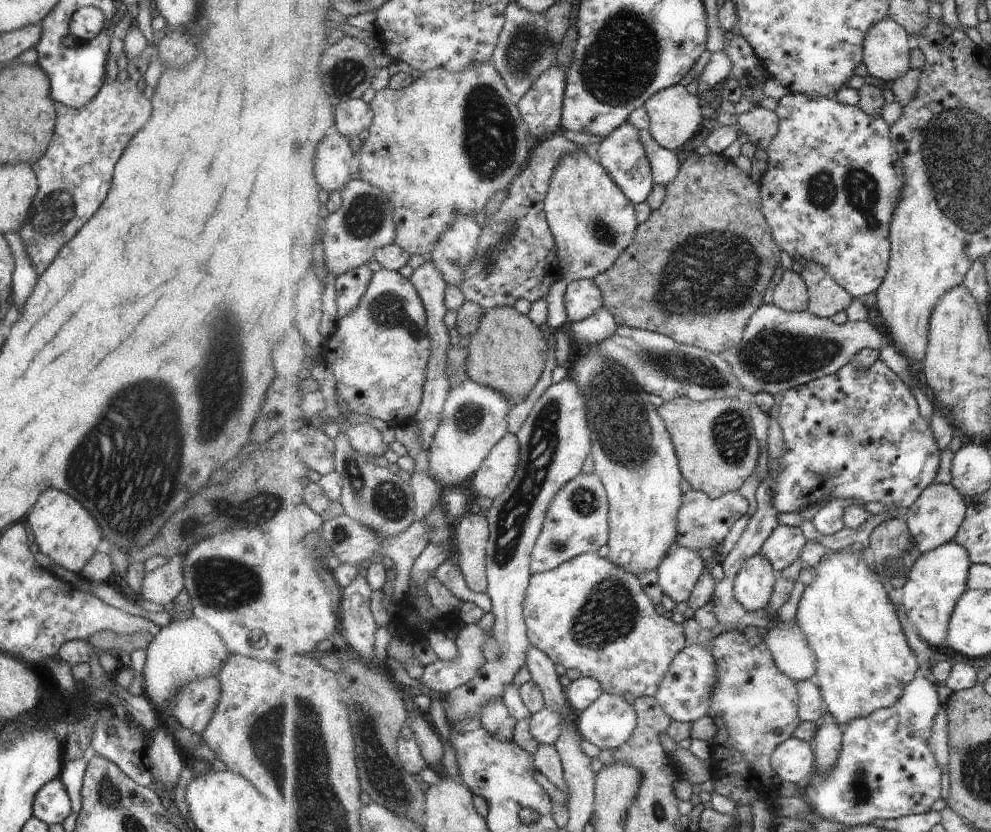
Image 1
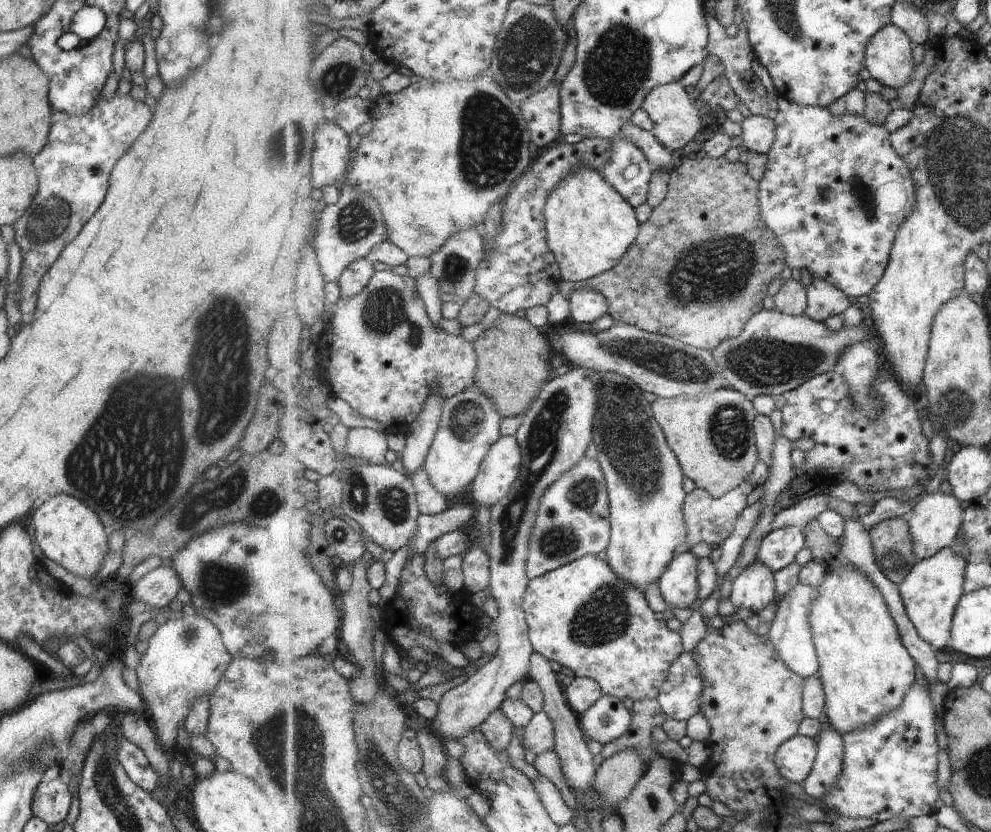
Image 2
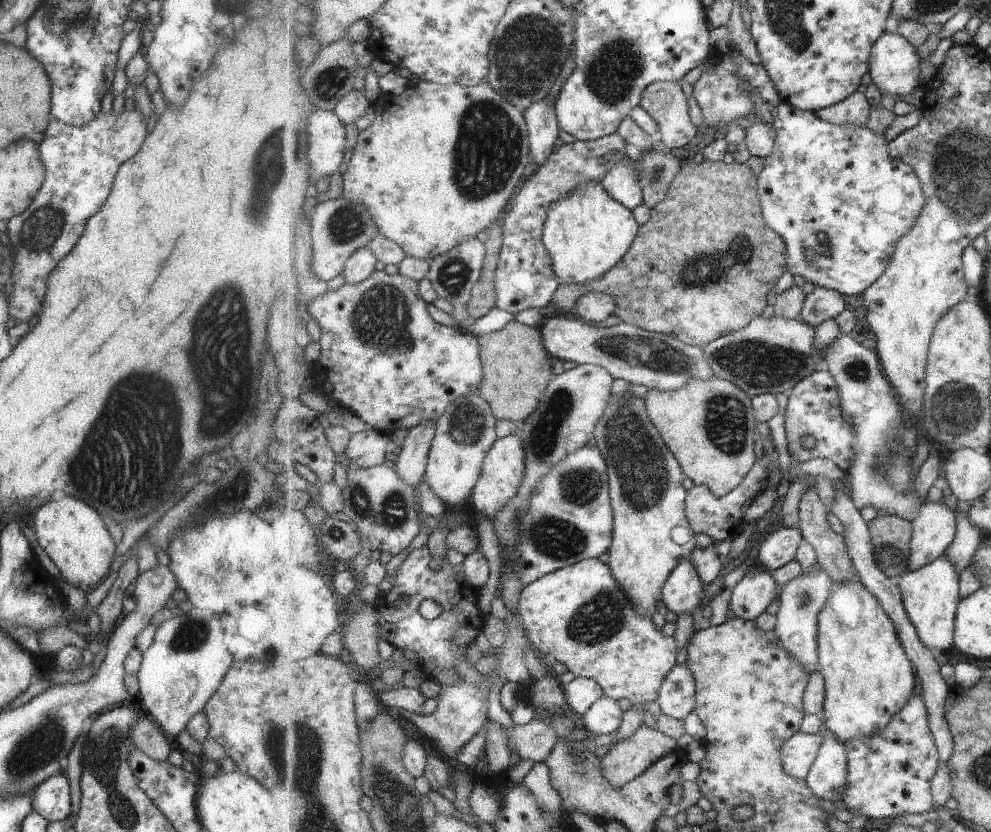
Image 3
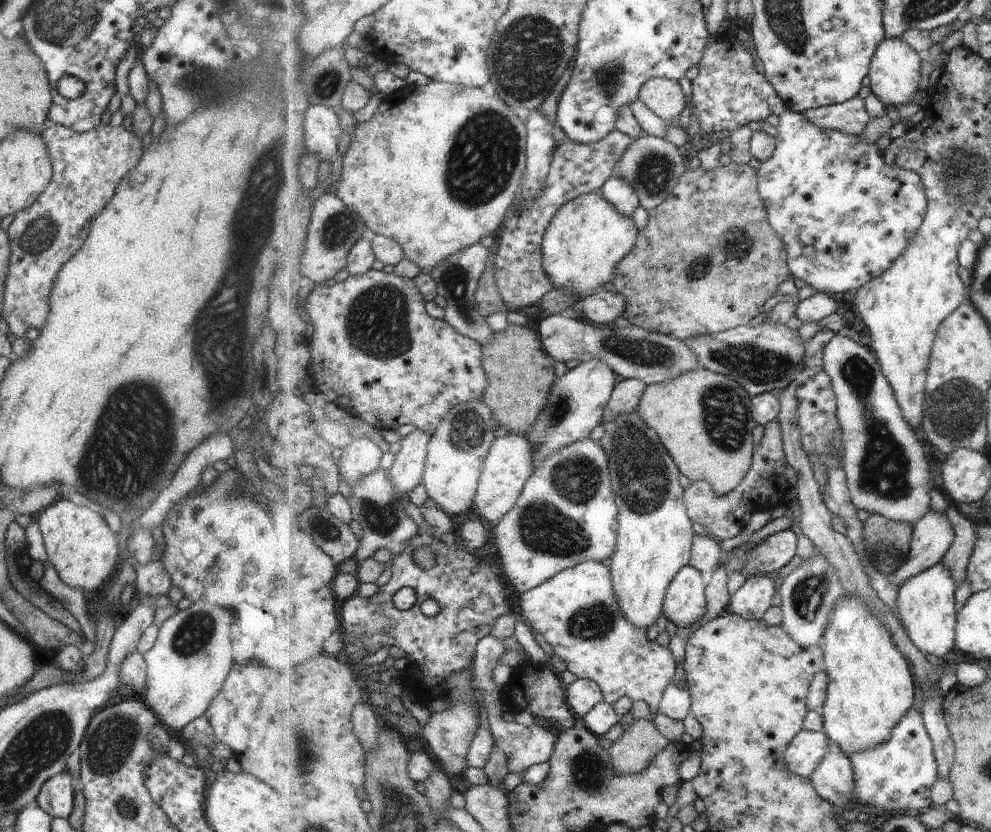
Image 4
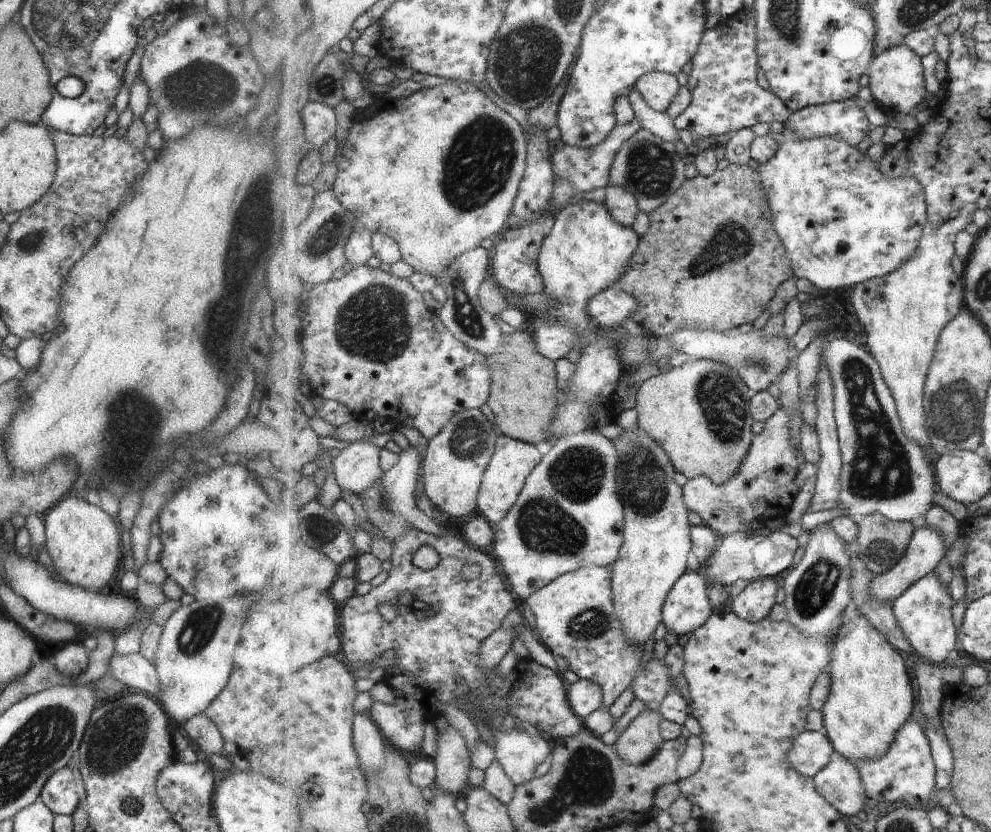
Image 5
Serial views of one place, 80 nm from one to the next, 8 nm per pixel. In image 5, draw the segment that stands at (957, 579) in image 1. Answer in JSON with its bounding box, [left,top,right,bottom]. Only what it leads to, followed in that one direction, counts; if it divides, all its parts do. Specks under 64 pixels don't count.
[892,573,959,665]

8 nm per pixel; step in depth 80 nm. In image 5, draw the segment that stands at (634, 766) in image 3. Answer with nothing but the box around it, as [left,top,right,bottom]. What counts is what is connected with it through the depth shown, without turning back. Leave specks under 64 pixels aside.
[614,707,666,766]

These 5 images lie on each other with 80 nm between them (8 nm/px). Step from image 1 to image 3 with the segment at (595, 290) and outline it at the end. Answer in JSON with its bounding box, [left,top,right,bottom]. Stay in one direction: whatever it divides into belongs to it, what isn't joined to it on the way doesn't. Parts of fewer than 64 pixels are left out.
[572,291,617,324]

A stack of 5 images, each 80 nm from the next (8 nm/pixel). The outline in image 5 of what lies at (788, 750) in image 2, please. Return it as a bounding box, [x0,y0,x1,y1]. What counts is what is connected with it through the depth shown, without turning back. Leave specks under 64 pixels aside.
[789,731,834,778]

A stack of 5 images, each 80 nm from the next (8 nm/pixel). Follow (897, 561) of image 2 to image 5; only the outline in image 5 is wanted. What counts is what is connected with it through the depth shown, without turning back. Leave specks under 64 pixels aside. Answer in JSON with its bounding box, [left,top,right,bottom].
[851,513,917,576]

